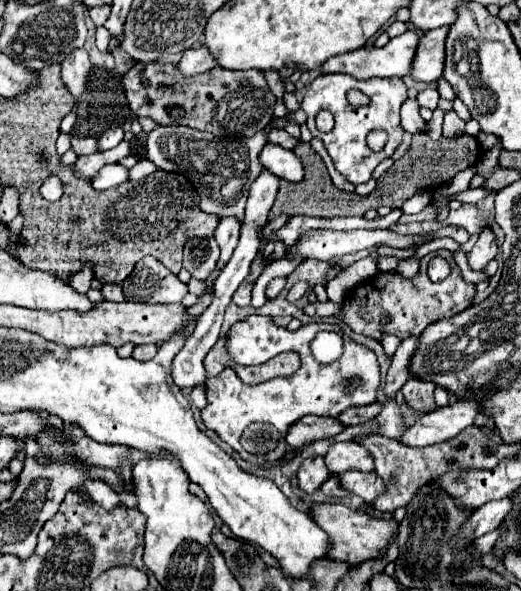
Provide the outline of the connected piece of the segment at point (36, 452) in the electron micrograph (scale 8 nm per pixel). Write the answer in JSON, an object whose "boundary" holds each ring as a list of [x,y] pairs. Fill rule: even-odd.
{"boundary":[[[26,437],[24,439],[24,444],[25,444],[24,450],[27,458],[34,457],[37,458],[37,460],[39,460],[39,462],[41,463],[46,462],[45,457],[43,456],[43,452],[41,452],[35,441],[33,441],[29,437]]]}

